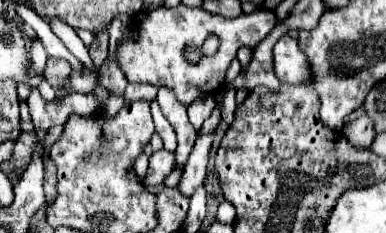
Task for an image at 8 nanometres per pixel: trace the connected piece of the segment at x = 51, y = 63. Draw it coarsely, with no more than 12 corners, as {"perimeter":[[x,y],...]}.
{"perimeter":[[50,58],[44,70],[54,86],[56,98],[62,92],[62,80],[70,74],[70,64],[62,58]]}

